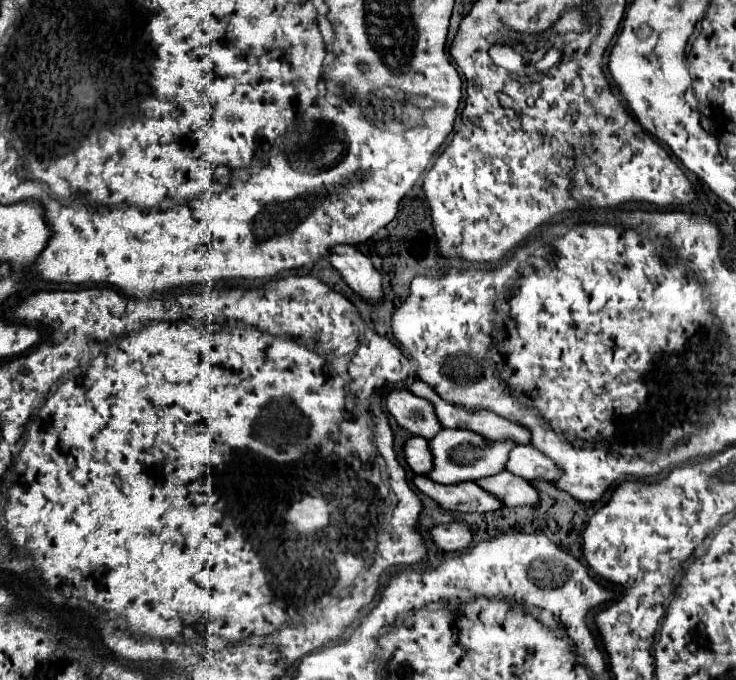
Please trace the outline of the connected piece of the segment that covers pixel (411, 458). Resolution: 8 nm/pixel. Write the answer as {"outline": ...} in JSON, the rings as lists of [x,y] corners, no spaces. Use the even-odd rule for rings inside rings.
{"outline":[[[416,436],[410,438],[404,446],[404,454],[406,454],[406,462],[408,466],[416,472],[416,474],[428,474],[434,466],[434,458],[428,446],[428,440]]]}

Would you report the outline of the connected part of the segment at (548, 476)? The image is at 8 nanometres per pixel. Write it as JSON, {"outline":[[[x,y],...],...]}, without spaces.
{"outline":[[[532,444],[516,446],[516,450],[510,452],[506,470],[524,476],[528,480],[558,480],[562,474],[560,466],[556,466],[552,458],[548,458]]]}

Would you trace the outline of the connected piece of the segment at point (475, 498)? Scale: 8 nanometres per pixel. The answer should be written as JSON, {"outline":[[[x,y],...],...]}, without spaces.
{"outline":[[[416,476],[414,478],[416,488],[436,500],[446,510],[460,510],[460,512],[488,512],[498,510],[504,504],[490,494],[488,490],[482,490],[476,482],[458,482],[458,484],[438,484],[432,482],[428,476]]]}

